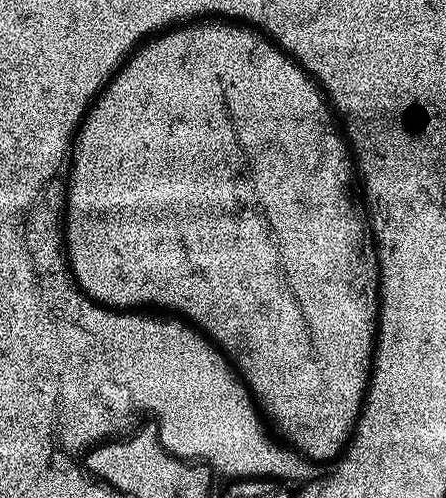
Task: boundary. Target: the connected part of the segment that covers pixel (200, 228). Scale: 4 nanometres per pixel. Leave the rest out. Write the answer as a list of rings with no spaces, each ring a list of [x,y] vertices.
[[[189,21],[184,25],[166,29],[156,37],[142,42],[126,58],[123,66],[114,74],[113,78],[105,84],[95,100],[95,107],[98,107],[101,112],[98,115],[90,114],[82,119],[80,128],[75,136],[75,146],[71,151],[67,206],[63,220],[69,266],[73,269],[73,278],[76,279],[77,286],[90,299],[94,299],[103,307],[110,309],[153,309],[149,307],[166,307],[169,310],[166,312],[176,313],[178,316],[184,317],[192,326],[204,332],[212,342],[216,343],[225,352],[241,378],[244,379],[245,386],[249,388],[254,400],[259,404],[260,410],[270,420],[273,418],[277,422],[278,429],[286,435],[284,438],[296,450],[300,451],[310,461],[336,460],[341,452],[345,450],[352,436],[353,429],[357,426],[357,419],[361,415],[361,404],[364,403],[365,392],[369,389],[369,376],[373,369],[373,353],[377,342],[377,325],[379,322],[379,272],[377,270],[377,248],[373,241],[371,224],[359,199],[359,204],[357,204],[357,199],[353,196],[355,163],[351,158],[351,147],[347,142],[346,136],[339,130],[338,120],[335,118],[334,112],[331,110],[330,104],[327,102],[320,86],[318,86],[308,71],[294,63],[276,43],[270,41],[264,34],[258,33],[252,26],[234,25],[229,21]]]

